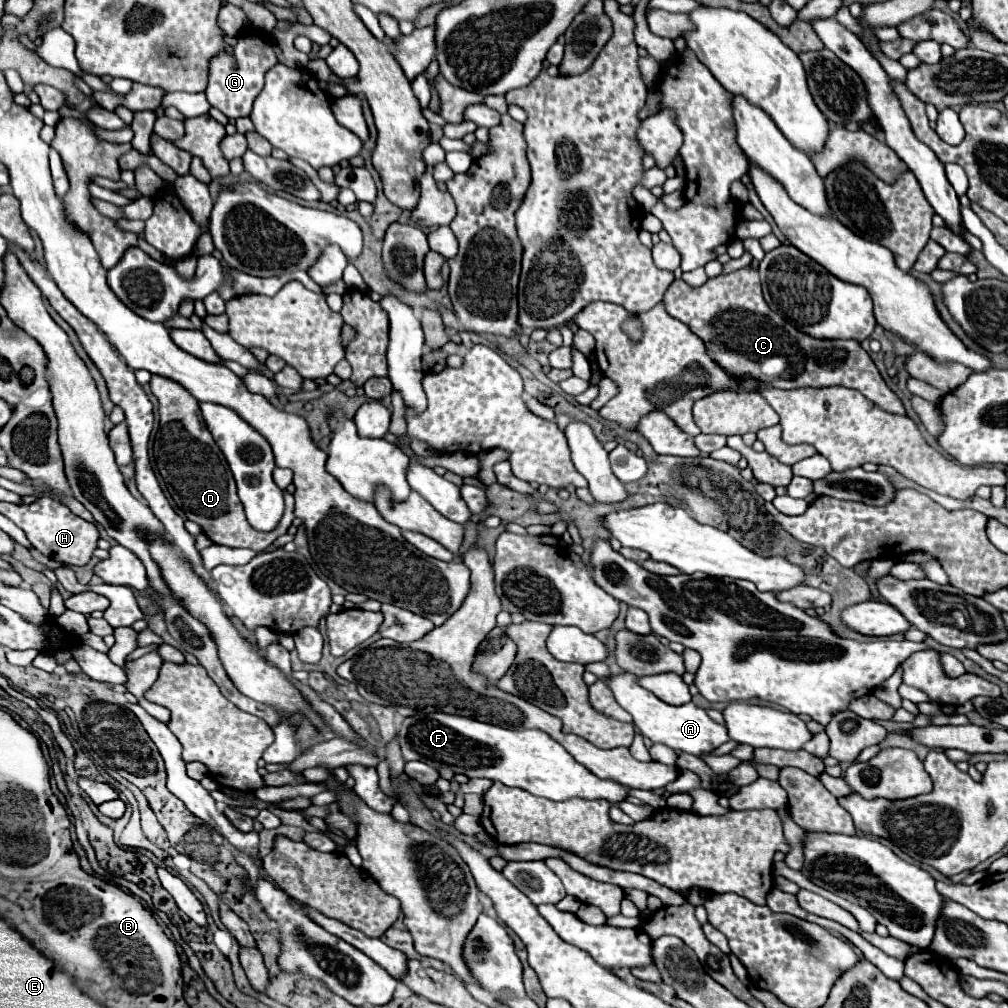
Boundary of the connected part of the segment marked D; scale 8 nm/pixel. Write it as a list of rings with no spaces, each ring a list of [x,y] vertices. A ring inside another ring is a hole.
[[[161,375],[151,377],[151,391],[159,399],[159,419],[161,419],[161,449],[155,455],[157,469],[177,503],[185,519],[191,519],[203,527],[203,533],[217,545],[227,547],[249,547],[261,551],[269,547],[275,539],[285,534],[295,519],[295,500],[292,494],[283,490],[284,513],[275,531],[255,531],[237,507],[237,487],[229,465],[217,447],[211,431],[199,415],[199,401],[179,387],[173,379],[163,379]]]

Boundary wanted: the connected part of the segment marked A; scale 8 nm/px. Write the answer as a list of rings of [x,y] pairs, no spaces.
[[[625,671],[619,675],[609,675],[607,679],[603,679],[607,683],[607,687],[613,691],[615,701],[633,717],[633,725],[637,727],[637,731],[651,739],[653,743],[663,743],[675,751],[683,751],[683,753],[691,753],[691,755],[701,755],[703,759],[709,757],[709,753],[719,747],[721,743],[729,741],[727,729],[725,725],[715,723],[705,709],[697,707],[695,703],[687,703],[687,705],[679,705],[673,707],[669,703],[663,703],[659,697],[651,695],[651,691],[647,691],[645,687],[639,685],[639,677]]]

